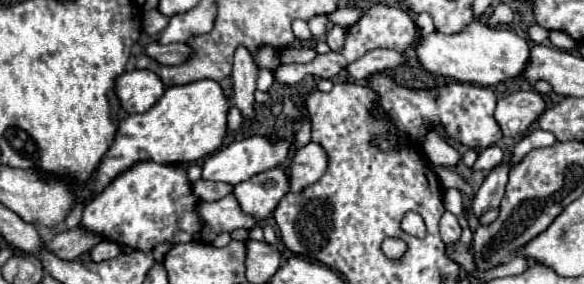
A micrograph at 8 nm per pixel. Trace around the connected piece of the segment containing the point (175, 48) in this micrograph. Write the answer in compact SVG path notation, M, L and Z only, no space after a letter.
M149 43L145 47L145 53L155 61L159 61L161 65L181 65L191 57L193 49L187 43L169 43L169 45Z

